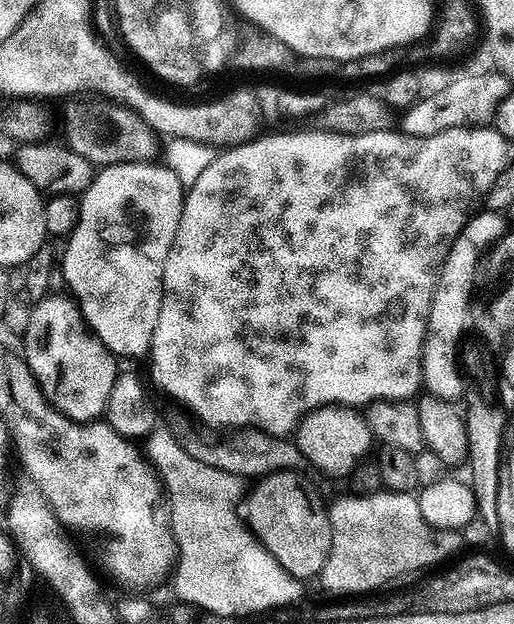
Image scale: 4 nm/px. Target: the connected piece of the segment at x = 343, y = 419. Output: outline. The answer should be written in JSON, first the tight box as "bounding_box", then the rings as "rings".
{"bounding_box":[293,404,373,478],"rings":[[[325,404],[301,417],[295,426],[293,439],[308,465],[312,464],[317,471],[327,476],[343,478],[350,477],[373,445],[366,415],[354,407],[341,404]]]}

